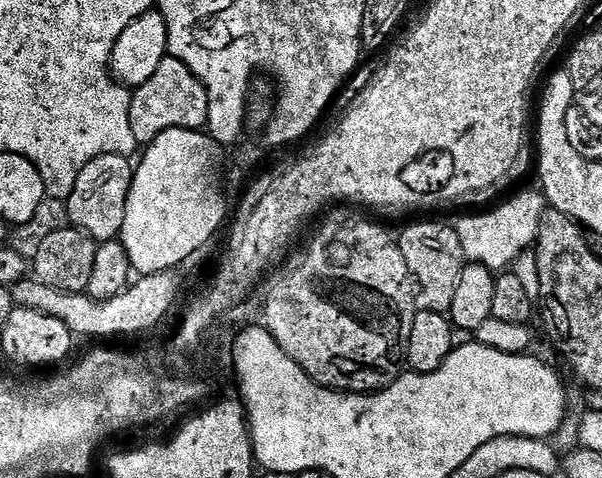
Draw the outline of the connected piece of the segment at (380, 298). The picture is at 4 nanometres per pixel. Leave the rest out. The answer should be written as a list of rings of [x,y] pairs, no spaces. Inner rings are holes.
[[[336,219],[325,231],[320,231],[308,243],[305,251],[297,253],[293,259],[285,258],[279,264],[280,272],[267,280],[268,288],[264,291],[264,319],[263,326],[278,341],[278,345],[290,358],[303,369],[310,378],[322,387],[331,387],[333,391],[345,393],[371,393],[381,390],[388,384],[399,379],[402,368],[406,363],[406,352],[408,350],[408,338],[410,337],[410,325],[414,325],[414,317],[418,310],[416,306],[416,285],[412,282],[412,274],[406,265],[406,257],[402,257],[399,242],[392,239],[376,223],[368,219],[352,219],[349,223],[343,223]]]

